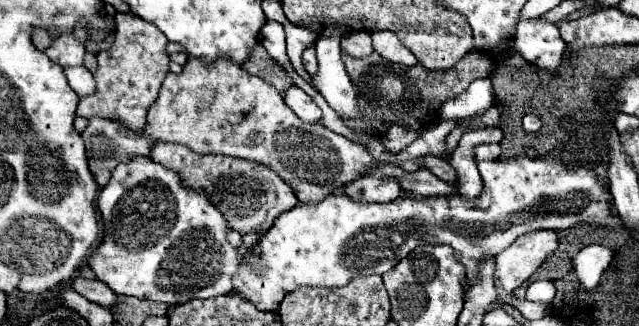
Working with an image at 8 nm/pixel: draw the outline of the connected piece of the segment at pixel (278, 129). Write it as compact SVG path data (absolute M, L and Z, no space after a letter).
M190 59L182 73L168 73L158 99L148 111L144 133L128 131L120 123L102 117L90 117L88 121L82 139L86 143L90 171L100 187L108 183L110 173L122 159L150 155L154 141L182 143L196 153L222 153L262 163L292 187L300 203L322 201L374 163L362 145L330 131L322 123L300 121L274 87L224 59L218 59L210 67L198 63L198 59Z

